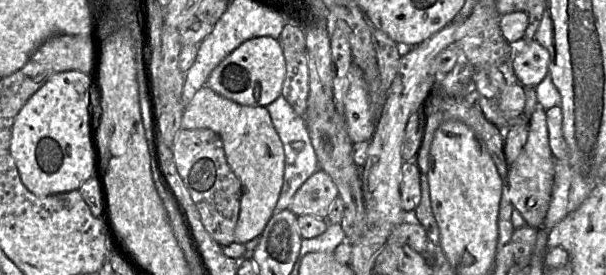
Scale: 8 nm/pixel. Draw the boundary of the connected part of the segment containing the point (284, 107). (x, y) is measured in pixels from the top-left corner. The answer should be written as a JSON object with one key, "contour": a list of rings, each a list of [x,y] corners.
{"contour":[[[280,95],[275,101],[266,106],[274,128],[279,135],[285,153],[285,170],[283,186],[274,213],[281,212],[291,205],[293,197],[301,185],[319,168],[304,117],[299,116],[289,102]]]}

